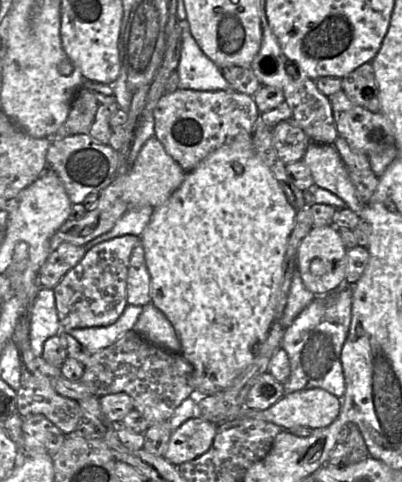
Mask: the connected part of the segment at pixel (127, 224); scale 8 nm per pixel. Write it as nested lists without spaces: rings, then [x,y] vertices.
[[[150,206],[134,208],[127,211],[121,216],[121,218],[117,220],[110,231],[96,237],[83,247],[85,247],[85,250],[88,251],[102,242],[109,241],[124,235],[140,237],[148,225],[153,211],[154,208]]]

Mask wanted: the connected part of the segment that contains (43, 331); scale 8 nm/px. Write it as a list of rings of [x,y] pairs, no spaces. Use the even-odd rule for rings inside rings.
[[[40,288],[29,319],[29,340],[35,357],[42,356],[44,343],[61,332],[54,290]]]

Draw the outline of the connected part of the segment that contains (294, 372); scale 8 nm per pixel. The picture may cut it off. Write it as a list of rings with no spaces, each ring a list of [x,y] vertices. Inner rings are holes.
[[[343,285],[334,293],[316,296],[294,319],[292,324],[285,328],[281,347],[286,351],[290,360],[291,372],[289,379],[283,384],[285,394],[312,388],[322,388],[342,399],[345,390],[345,378],[341,363],[341,352],[348,336],[352,317],[353,285]]]

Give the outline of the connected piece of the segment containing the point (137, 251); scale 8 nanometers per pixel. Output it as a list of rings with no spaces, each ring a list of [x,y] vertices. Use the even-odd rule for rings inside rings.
[[[141,243],[132,251],[127,277],[127,304],[145,306],[151,302],[151,280]]]

